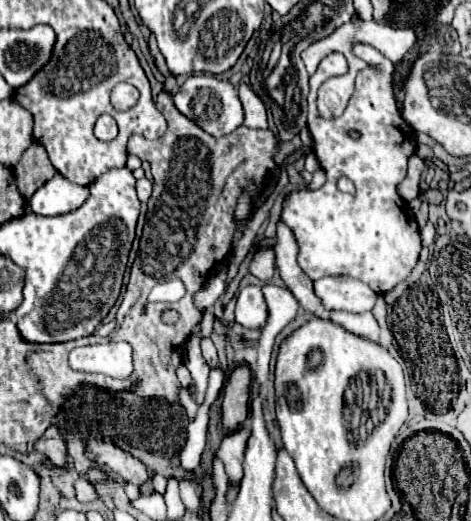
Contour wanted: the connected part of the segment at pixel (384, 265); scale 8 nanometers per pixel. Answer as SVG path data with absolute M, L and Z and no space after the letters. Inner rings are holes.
M354 45L352 53L360 59L364 59L370 67L366 71L360 71L356 77L356 89L350 97L348 109L342 113L342 119L322 119L316 109L316 91L318 87L334 75L344 75L348 73L348 63L342 53L330 53L326 55L318 71L310 77L310 95L308 95L308 129L314 137L314 153L316 155L326 155L322 157L322 169L326 171L328 179L320 189L314 191L292 191L284 199L280 221L284 221L298 243L298 263L302 271L312 279L322 279L326 275L350 275L354 279L360 279L368 283L378 295L390 291L396 287L400 281L408 277L412 267L418 261L420 255L420 237L418 237L418 225L414 220L412 211L406 207L406 201L396 193L396 185L406 177L406 161L416 149L414 141L414 131L406 125L406 121L400 117L400 111L396 107L396 97L392 89L392 71L394 65L388 61L380 51L376 51L370 45ZM340 177L348 177L356 193L342 193L336 185Z

